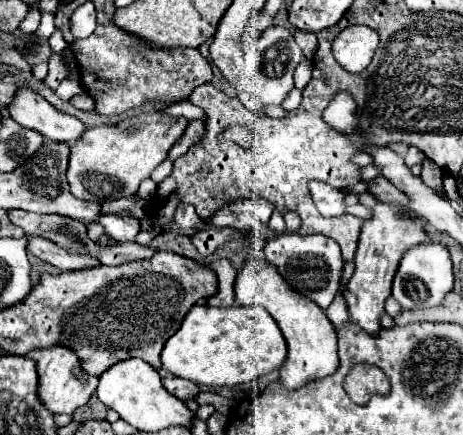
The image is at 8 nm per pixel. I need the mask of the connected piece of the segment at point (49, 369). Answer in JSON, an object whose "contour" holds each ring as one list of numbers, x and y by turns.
{"contour":[[53,346,49,350,35,350,27,354,29,358,35,360,37,364,37,374,39,374,39,398,43,406,51,414,73,414,77,408,85,406,91,398,91,394,97,388,99,378,89,376,81,370,79,358,65,346]]}

